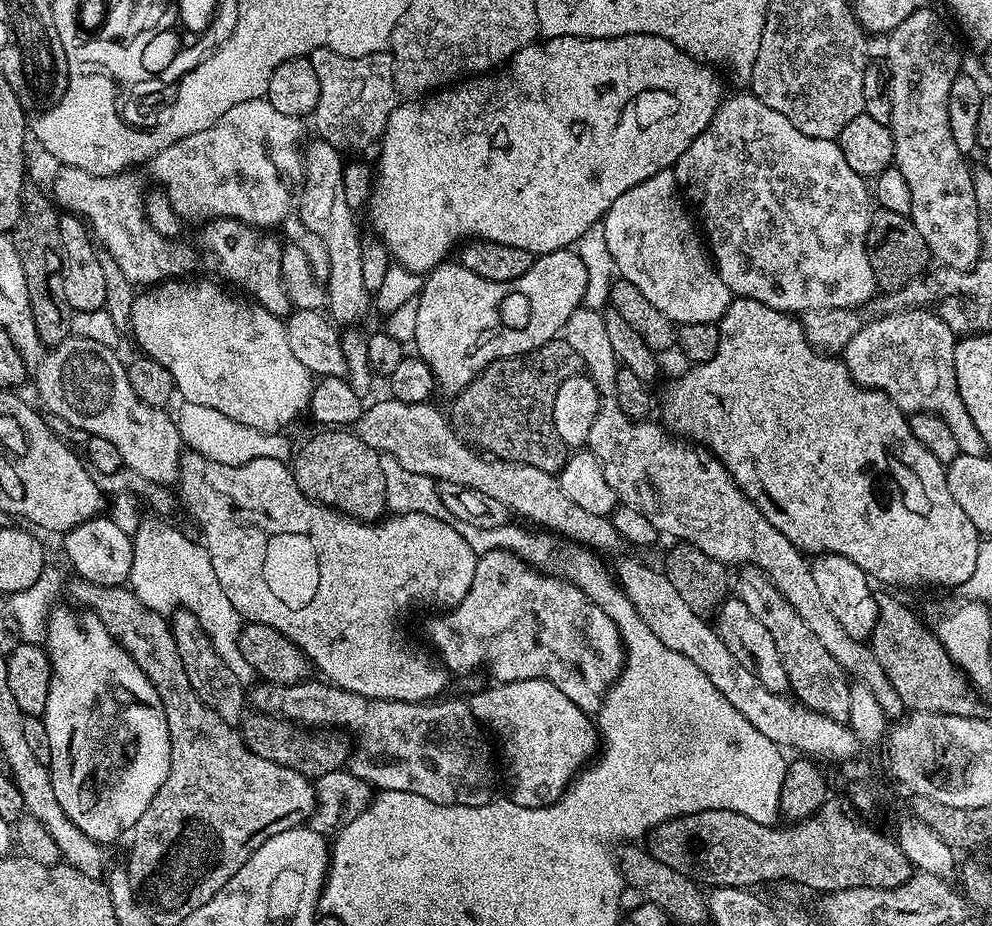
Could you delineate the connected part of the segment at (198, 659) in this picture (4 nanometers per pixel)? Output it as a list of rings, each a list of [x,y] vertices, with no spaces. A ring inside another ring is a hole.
[[[177,608],[171,613],[170,623],[174,650],[178,658],[182,658],[182,666],[190,678],[190,686],[194,686],[194,694],[198,694],[198,698],[202,698],[202,702],[206,702],[206,706],[213,708],[228,724],[239,725],[246,716],[246,711],[244,712],[244,704],[246,708],[245,685],[236,677],[234,670],[226,666],[218,650],[214,650],[206,630],[202,630],[202,622],[198,622],[198,618],[194,618],[190,610]]]

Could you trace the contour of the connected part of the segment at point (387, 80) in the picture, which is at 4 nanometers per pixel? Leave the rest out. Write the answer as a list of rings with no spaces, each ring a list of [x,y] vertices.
[[[319,48],[310,54],[314,74],[318,74],[318,106],[314,113],[319,139],[334,146],[341,154],[360,152],[377,143],[386,130],[386,122],[396,109],[398,93],[396,90],[396,63],[391,51],[375,52],[358,58],[338,54],[329,48]]]

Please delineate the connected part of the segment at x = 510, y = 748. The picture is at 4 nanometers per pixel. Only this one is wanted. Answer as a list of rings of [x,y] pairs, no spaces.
[[[519,680],[509,684],[499,682],[484,688],[470,696],[472,713],[493,737],[500,739],[500,748],[508,759],[508,772],[512,775],[512,792],[510,799],[518,806],[527,808],[544,808],[555,804],[578,773],[597,755],[598,728],[593,717],[582,711],[558,686],[545,680]]]

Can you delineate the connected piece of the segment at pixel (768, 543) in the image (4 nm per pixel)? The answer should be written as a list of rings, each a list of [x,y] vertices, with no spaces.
[[[583,306],[574,310],[574,314],[566,318],[562,339],[578,350],[586,375],[600,391],[602,407],[598,410],[594,426],[590,428],[586,448],[598,458],[602,474],[606,474],[606,482],[610,482],[616,491],[617,501],[638,510],[660,534],[673,536],[673,541],[692,544],[702,550],[702,554],[710,554],[710,558],[723,564],[747,566],[765,572],[782,598],[798,610],[806,627],[819,638],[822,646],[826,646],[834,662],[838,662],[838,666],[842,666],[853,681],[870,686],[885,716],[903,717],[906,709],[902,698],[898,698],[898,690],[894,690],[890,678],[886,678],[886,670],[878,666],[878,658],[874,658],[871,647],[865,641],[850,638],[838,618],[834,618],[830,606],[826,606],[814,583],[809,557],[795,548],[786,534],[770,526],[762,510],[750,502],[722,462],[711,452],[669,434],[659,423],[651,424],[651,419],[630,418],[618,406],[618,361],[614,346],[610,346],[604,312]]]

